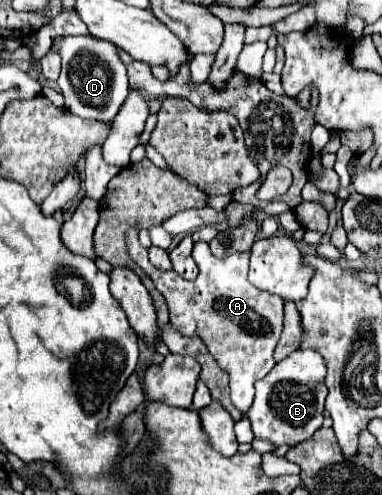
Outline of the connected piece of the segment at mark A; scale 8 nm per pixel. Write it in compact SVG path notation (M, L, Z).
M133 229L127 233L127 249L131 259L151 277L157 291L165 297L171 325L185 337L201 337L217 365L229 373L233 405L241 413L247 413L253 403L255 381L263 379L275 365L273 349L283 327L283 299L259 291L247 281L249 253L235 253L221 261L211 255L205 241L197 241L193 259L199 265L199 275L195 281L185 281L173 270L162 271L151 265L147 249L139 245L137 231Z

